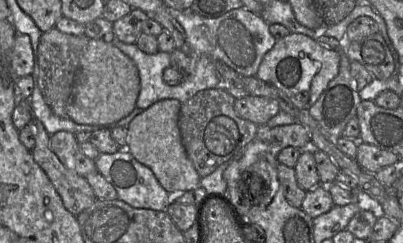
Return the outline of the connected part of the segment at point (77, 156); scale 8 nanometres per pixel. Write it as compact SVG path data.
M58 131L50 135L50 149L69 170L82 177L98 172L95 160L86 157L78 147L75 135L69 131Z

